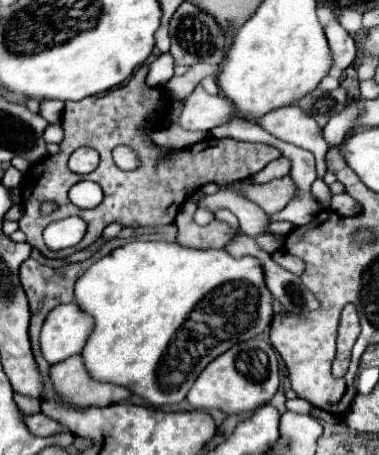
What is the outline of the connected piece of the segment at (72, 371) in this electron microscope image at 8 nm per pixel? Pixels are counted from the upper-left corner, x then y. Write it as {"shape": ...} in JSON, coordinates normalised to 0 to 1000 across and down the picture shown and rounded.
{"shape":[[[211,778],[142,800],[132,809],[132,831],[142,857],[164,870],[164,879],[206,897],[290,892],[338,879],[348,870],[348,862],[327,848],[306,848],[290,840],[253,840],[232,822]]]}

